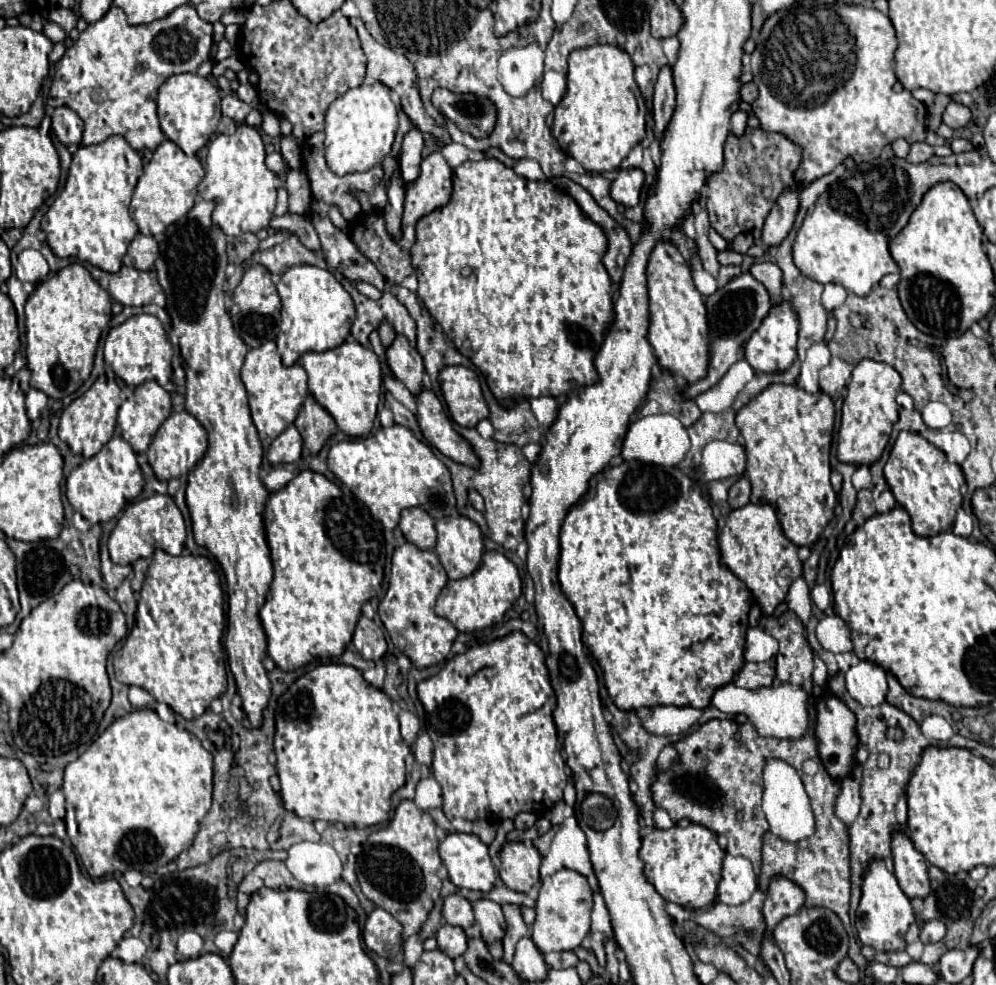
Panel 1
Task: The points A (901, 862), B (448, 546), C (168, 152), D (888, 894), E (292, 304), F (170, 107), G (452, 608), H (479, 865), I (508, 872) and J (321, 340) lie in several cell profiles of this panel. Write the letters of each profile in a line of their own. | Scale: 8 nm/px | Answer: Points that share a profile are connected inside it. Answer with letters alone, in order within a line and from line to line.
A
B
C
D
E J
F
G
H
I

